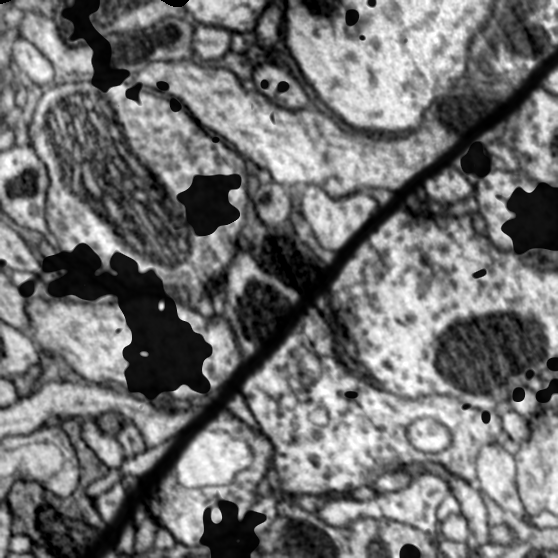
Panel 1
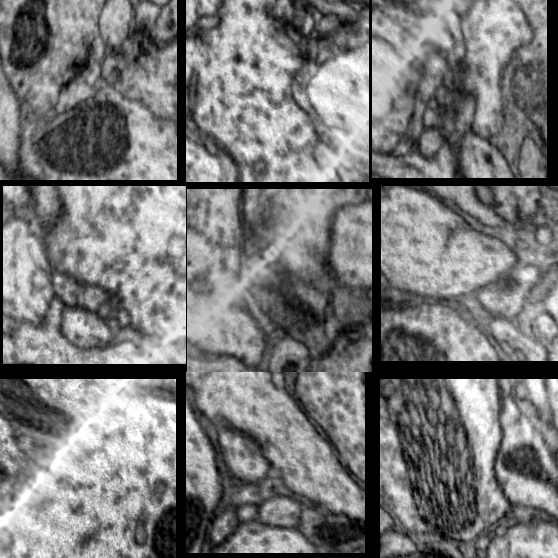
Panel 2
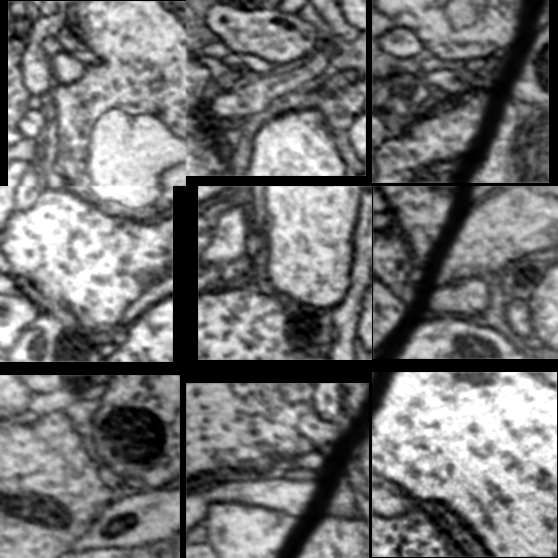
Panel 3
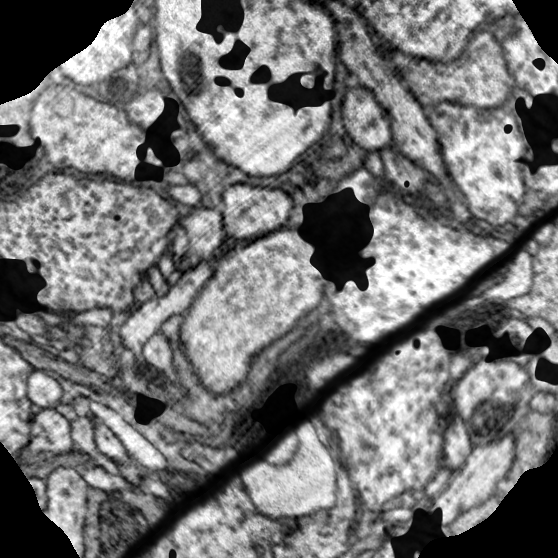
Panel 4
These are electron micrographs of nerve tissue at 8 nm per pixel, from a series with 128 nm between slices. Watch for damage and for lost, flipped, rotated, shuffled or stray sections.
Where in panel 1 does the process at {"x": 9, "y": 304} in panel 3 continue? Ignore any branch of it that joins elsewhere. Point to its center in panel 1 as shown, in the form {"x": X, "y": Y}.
{"x": 449, "y": 505}

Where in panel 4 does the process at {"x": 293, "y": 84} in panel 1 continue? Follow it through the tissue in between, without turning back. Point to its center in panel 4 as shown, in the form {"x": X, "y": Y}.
{"x": 154, "y": 111}

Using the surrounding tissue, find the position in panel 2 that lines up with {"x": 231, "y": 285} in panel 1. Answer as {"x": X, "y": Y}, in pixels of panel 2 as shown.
{"x": 339, "y": 294}

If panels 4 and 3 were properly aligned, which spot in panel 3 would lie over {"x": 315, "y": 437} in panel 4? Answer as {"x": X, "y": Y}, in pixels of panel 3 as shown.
{"x": 119, "y": 196}

